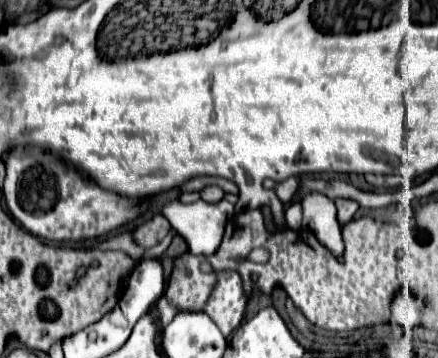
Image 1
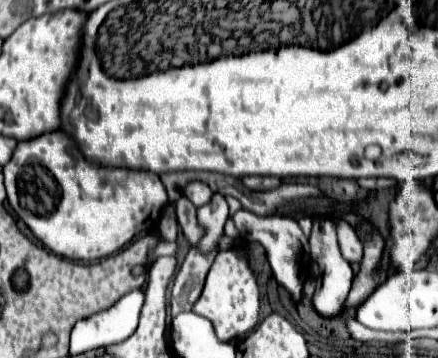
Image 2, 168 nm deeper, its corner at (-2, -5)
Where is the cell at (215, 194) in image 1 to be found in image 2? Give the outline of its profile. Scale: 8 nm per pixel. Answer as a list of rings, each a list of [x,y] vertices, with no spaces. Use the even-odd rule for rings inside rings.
[[[195,180],[195,182],[189,182],[185,188],[183,188],[183,196],[185,198],[189,198],[191,202],[193,202],[193,206],[203,206],[203,204],[207,204],[209,200],[211,200],[211,188],[207,186],[207,184],[203,184],[203,182],[199,182],[199,180]]]

